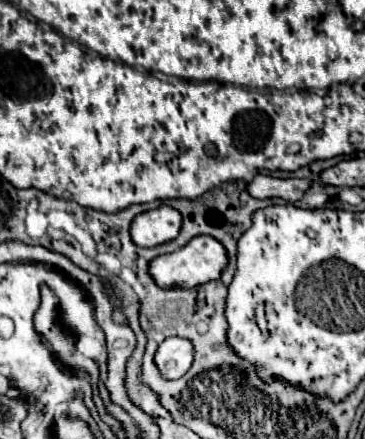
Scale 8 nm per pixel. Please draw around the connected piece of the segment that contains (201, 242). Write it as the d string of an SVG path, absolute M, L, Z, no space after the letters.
M196 236L180 250L154 258L152 266L148 266L148 274L152 274L152 280L160 288L194 288L220 278L224 266L226 266L226 250L222 248L222 244L212 236Z

